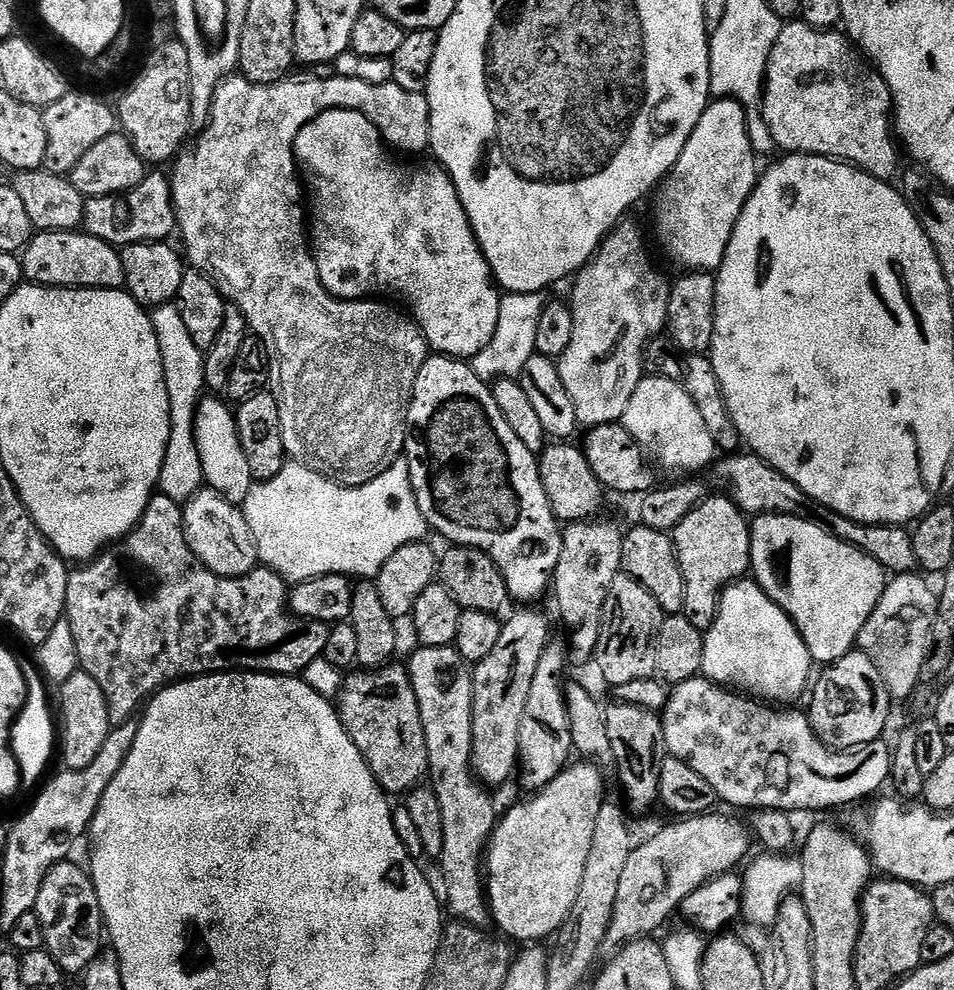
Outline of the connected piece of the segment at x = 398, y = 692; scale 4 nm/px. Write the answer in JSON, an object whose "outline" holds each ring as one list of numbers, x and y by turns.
{"outline":[[396,663,371,670,356,670,345,675,338,693,338,711,344,729,350,734,354,746,358,746,380,787,392,798,403,797,423,781,420,779,428,776,426,734,422,730,422,714,418,714,418,698,414,698,414,686,408,677,407,667,403,663]]}

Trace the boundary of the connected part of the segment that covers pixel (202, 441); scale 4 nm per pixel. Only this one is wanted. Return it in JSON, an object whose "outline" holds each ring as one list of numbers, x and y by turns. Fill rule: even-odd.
{"outline":[[205,395,196,407,194,434,198,442,198,458,202,458,205,485,231,504,243,505,254,481,250,474,250,466,246,463,246,454,242,454,242,442,238,438,233,409,228,409,215,395]]}

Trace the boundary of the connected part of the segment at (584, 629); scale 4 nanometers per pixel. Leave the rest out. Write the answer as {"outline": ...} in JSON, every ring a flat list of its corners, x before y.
{"outline":[[593,518,572,522,562,532,562,558,558,558,558,566,552,575,551,595,556,595,556,608,560,611,560,620,568,631,566,647,573,665,584,664,593,659,598,646,598,634,602,634,602,610,606,606,606,594,610,590,610,582,622,572,622,528,611,524,605,518]]}

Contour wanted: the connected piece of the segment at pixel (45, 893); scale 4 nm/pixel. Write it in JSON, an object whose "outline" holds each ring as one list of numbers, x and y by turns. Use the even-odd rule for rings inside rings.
{"outline":[[72,863,55,864,46,874,42,890,38,890,38,902,34,911,42,922,46,950,54,962,58,962,66,974,80,974,96,956,105,951,106,929,91,875]]}

